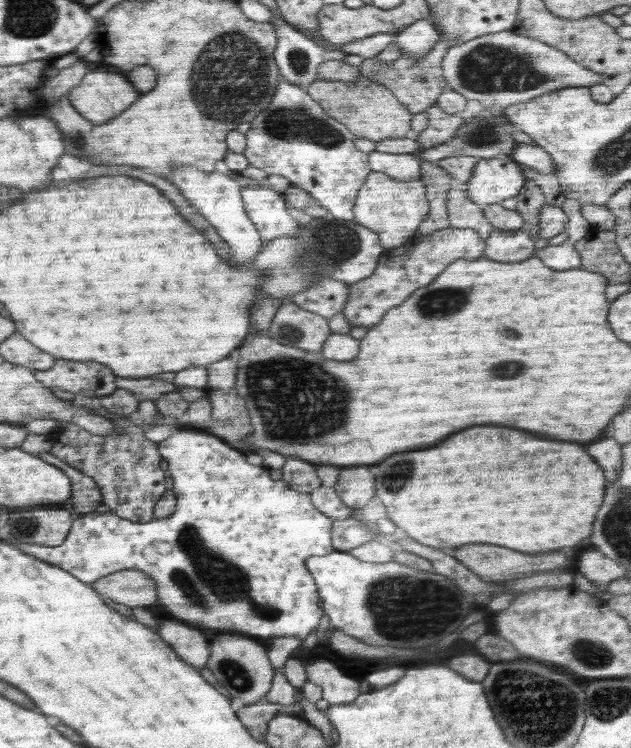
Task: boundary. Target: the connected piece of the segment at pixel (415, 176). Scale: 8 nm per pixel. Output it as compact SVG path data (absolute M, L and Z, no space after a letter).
M374 151L369 154L368 162L372 171L388 174L396 182L414 182L421 178L420 162L415 153L388 154Z

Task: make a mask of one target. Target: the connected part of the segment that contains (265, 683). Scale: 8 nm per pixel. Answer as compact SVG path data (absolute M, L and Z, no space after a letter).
M226 632L218 638L210 638L210 658L206 667L232 698L230 702L235 711L243 706L262 702L272 687L275 669L272 668L266 652L265 643L246 634Z

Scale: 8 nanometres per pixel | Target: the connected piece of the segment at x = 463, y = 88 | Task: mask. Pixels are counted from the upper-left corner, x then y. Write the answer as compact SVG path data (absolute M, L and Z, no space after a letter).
M514 30L486 34L464 44L450 46L441 66L449 89L460 92L467 100L478 100L486 108L500 106L502 110L550 91L589 87L606 80L606 76L574 63L557 48L534 37L520 36Z

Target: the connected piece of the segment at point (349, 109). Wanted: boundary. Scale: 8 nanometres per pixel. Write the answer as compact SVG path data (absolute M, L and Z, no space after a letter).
M360 76L354 84L315 80L308 85L310 98L317 100L328 116L338 120L355 137L368 138L374 142L382 142L386 138L406 137L410 131L413 115L398 102L388 88Z

